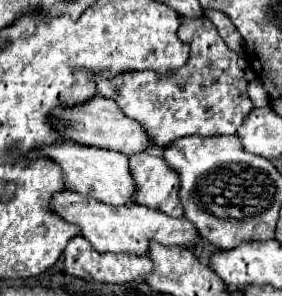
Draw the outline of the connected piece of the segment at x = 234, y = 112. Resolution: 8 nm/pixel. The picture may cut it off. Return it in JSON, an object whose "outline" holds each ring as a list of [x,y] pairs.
{"outline":[[[183,19],[179,39],[191,45],[191,57],[181,69],[169,75],[133,71],[111,81],[97,79],[101,97],[117,101],[127,117],[139,121],[147,129],[155,145],[167,145],[189,135],[235,135],[241,121],[245,121],[247,113],[255,107],[247,95],[247,79],[237,65],[237,53],[225,45],[211,21]]]}

